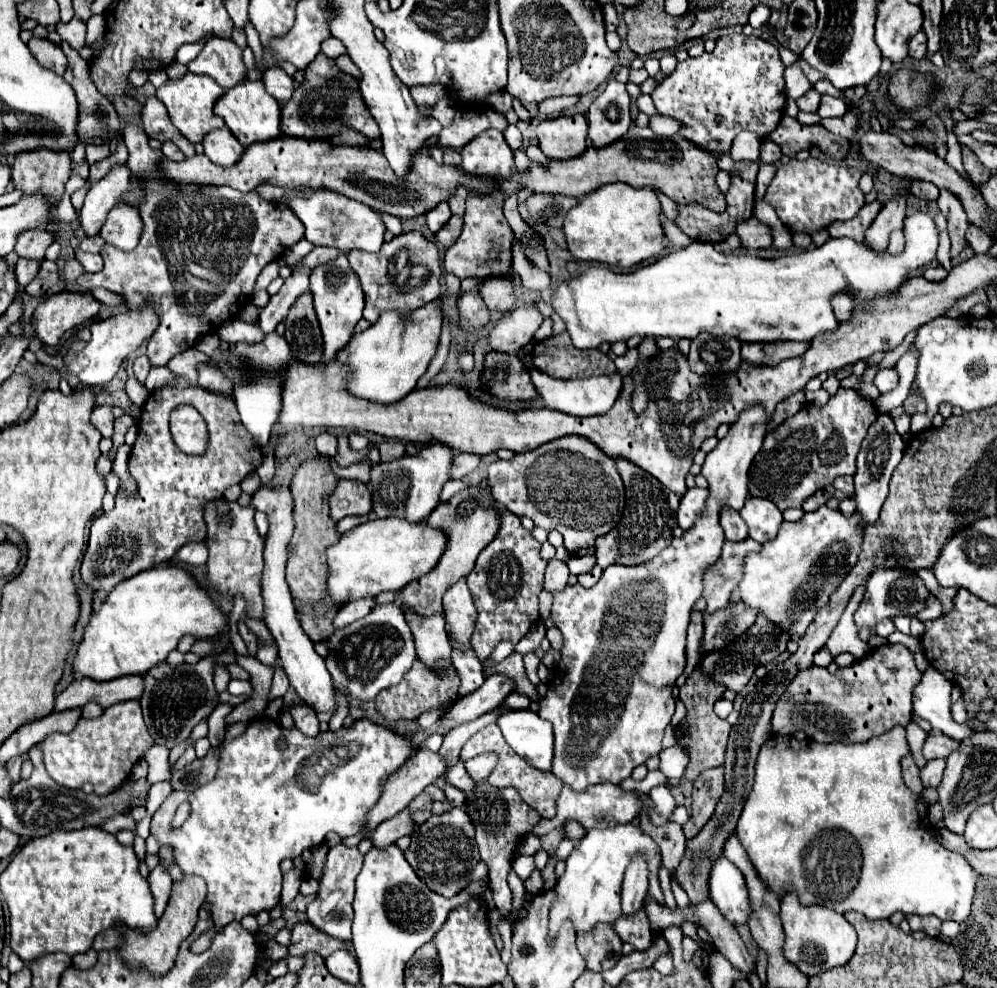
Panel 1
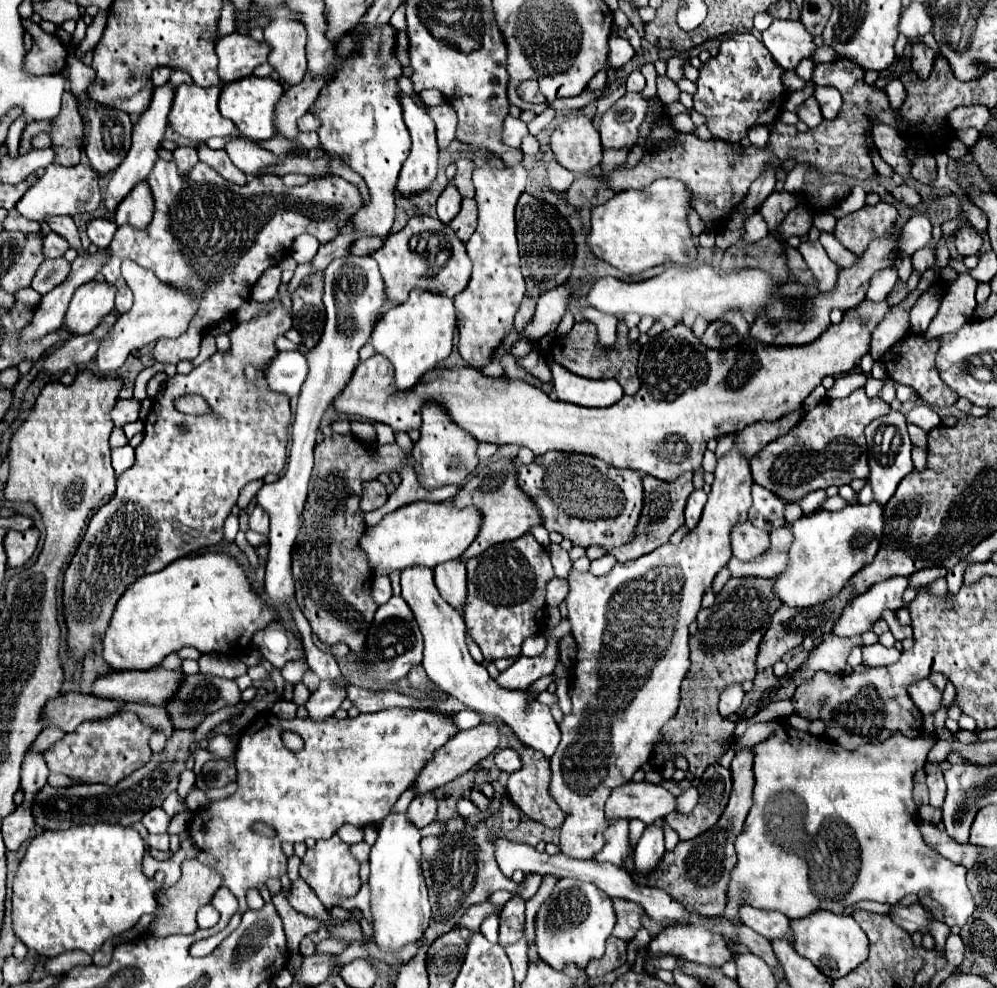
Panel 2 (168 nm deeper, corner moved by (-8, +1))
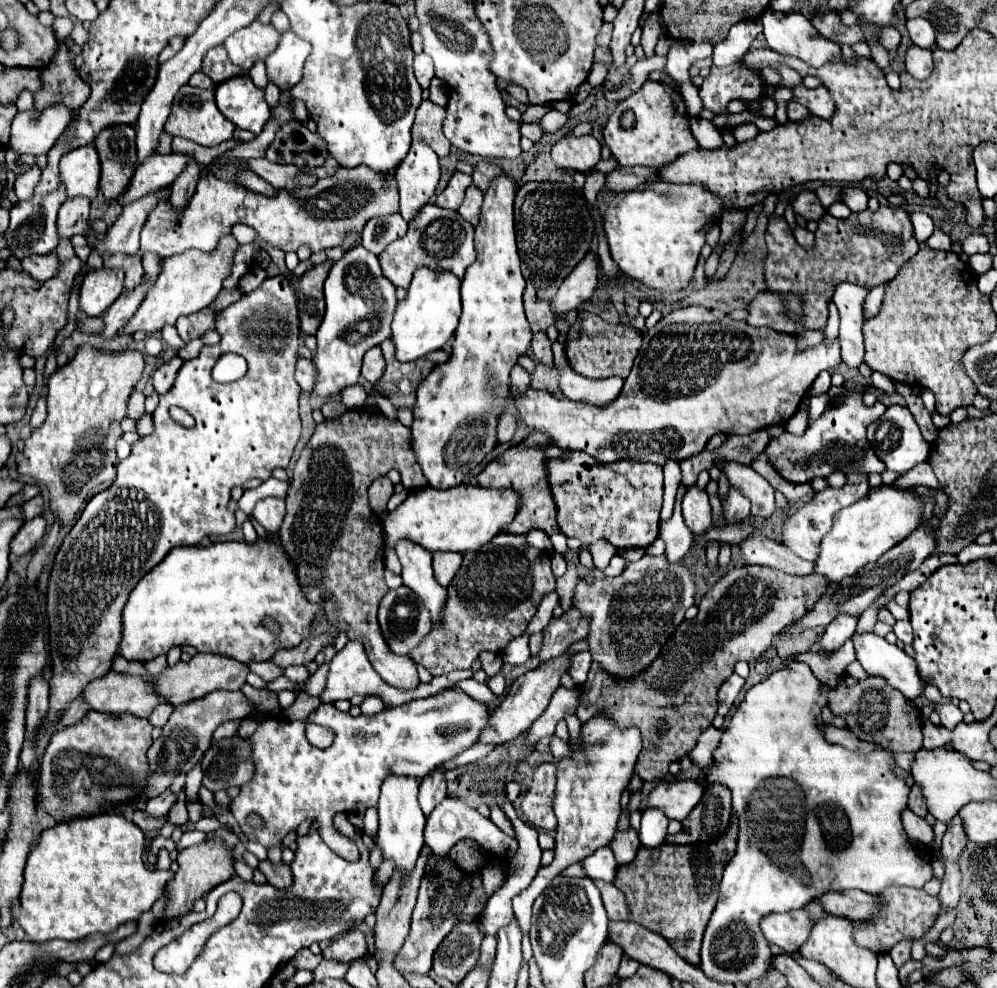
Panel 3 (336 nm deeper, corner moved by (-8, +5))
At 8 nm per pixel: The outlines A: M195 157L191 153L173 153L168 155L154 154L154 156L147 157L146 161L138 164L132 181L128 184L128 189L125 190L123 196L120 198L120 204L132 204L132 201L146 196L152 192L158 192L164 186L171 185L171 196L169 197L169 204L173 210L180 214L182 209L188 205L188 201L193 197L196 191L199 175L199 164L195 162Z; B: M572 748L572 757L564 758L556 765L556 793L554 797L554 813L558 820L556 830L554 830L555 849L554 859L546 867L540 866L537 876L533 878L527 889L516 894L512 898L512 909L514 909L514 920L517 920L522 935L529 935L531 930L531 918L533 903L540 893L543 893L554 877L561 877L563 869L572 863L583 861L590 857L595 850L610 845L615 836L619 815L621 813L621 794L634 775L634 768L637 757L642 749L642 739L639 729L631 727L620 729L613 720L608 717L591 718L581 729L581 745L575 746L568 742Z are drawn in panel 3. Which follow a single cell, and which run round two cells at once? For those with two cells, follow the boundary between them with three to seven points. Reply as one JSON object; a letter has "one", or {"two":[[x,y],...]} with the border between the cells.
{"A":{"two":[[194,162],[190,161],[171,184]]},"B":"one"}

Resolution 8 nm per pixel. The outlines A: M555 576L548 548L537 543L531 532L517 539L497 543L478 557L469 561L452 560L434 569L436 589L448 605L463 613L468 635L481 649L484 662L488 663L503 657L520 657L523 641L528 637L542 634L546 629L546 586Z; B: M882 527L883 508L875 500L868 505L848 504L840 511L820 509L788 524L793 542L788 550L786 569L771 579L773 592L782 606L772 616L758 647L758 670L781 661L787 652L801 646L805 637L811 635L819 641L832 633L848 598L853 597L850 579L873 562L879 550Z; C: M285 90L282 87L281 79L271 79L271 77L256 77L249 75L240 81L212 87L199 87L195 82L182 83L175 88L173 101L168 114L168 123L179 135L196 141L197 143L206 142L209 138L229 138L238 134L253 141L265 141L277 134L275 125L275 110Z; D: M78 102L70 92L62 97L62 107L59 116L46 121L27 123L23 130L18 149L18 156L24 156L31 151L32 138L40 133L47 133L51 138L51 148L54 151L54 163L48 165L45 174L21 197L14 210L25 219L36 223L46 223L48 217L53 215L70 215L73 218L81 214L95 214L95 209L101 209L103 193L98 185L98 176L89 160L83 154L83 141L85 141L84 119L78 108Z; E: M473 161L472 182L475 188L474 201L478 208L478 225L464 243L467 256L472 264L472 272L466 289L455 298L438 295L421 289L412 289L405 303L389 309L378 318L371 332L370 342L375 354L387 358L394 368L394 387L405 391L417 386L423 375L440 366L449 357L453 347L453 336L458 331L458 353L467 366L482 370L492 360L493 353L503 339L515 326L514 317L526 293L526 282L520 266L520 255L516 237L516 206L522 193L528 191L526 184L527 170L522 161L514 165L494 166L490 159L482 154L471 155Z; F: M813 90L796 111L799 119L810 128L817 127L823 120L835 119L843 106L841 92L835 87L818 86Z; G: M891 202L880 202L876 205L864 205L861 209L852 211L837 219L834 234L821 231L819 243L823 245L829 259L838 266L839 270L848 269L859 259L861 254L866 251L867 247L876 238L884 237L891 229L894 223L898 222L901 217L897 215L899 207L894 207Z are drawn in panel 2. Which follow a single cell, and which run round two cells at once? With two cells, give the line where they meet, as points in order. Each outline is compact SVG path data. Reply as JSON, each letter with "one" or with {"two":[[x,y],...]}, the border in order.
{"A":{"two":[[466,563],[467,592],[463,612]]},"B":{"two":[[849,581],[835,596],[821,604],[810,607],[782,606]]},"C":{"two":[[221,85],[217,102],[218,110],[232,122],[240,133]]},"D":{"two":[[82,153],[79,162],[72,166],[54,163]]},"E":{"two":[[452,298],[456,318],[455,327],[457,329]]},"F":{"two":[[813,93],[818,103],[819,112],[824,119]]},"G":{"two":[[834,234],[846,248],[860,255]]}}

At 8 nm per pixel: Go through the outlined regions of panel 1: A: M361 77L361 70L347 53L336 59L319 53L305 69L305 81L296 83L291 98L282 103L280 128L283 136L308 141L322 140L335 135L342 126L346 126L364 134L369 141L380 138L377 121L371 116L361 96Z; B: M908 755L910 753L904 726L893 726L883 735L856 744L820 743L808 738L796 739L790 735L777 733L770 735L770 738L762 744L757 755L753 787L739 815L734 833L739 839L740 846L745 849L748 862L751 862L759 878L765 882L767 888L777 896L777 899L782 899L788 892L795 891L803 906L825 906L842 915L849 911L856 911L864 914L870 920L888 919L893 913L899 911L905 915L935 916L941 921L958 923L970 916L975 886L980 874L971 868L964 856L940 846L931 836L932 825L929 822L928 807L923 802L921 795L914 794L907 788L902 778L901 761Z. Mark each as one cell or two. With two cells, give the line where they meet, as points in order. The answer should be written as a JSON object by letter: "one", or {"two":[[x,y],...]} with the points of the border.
{"A":{"two":[[334,59],[334,63],[340,69],[349,73],[358,81]]},"B":"one"}

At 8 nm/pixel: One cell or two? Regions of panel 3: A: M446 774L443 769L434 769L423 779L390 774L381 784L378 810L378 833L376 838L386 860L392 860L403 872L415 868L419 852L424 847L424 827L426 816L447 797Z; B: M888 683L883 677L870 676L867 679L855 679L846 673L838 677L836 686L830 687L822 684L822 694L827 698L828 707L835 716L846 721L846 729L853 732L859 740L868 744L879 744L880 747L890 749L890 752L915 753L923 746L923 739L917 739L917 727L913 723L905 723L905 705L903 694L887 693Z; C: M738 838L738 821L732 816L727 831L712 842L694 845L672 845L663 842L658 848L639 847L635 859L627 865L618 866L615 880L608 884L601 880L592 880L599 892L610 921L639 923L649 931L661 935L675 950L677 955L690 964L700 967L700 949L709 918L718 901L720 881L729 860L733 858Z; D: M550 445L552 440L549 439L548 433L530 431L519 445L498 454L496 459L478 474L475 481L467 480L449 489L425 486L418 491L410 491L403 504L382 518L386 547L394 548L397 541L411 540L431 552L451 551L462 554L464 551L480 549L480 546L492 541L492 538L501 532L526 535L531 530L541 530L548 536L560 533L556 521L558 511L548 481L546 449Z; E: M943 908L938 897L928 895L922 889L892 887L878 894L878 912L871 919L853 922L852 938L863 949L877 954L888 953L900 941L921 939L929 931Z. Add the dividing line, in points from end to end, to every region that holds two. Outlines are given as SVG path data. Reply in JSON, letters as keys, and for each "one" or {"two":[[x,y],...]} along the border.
{"A":{"two":[[420,780],[417,802],[425,816]]},"B":"one","C":{"two":[[612,881],[623,893],[630,919]]},"D":{"two":[[474,482],[493,488],[513,488],[518,493],[518,509],[504,531]]},"E":"one"}

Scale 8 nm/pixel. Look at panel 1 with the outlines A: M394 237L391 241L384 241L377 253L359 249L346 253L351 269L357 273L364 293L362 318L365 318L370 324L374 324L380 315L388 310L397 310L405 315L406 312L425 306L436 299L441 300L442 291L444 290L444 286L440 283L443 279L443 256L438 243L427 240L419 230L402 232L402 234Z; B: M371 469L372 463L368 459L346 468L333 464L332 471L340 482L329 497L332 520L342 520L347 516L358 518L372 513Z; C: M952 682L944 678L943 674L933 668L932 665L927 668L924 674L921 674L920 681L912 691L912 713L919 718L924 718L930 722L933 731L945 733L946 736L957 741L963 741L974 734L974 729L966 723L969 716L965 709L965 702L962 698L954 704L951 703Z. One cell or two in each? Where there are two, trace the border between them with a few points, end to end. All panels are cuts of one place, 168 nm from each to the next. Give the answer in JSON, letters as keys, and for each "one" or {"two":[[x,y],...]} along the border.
{"A":"one","B":{"two":[[340,479],[352,478],[368,484]]},"C":{"two":[[952,704],[949,707],[951,717],[957,722],[965,723]]}}

